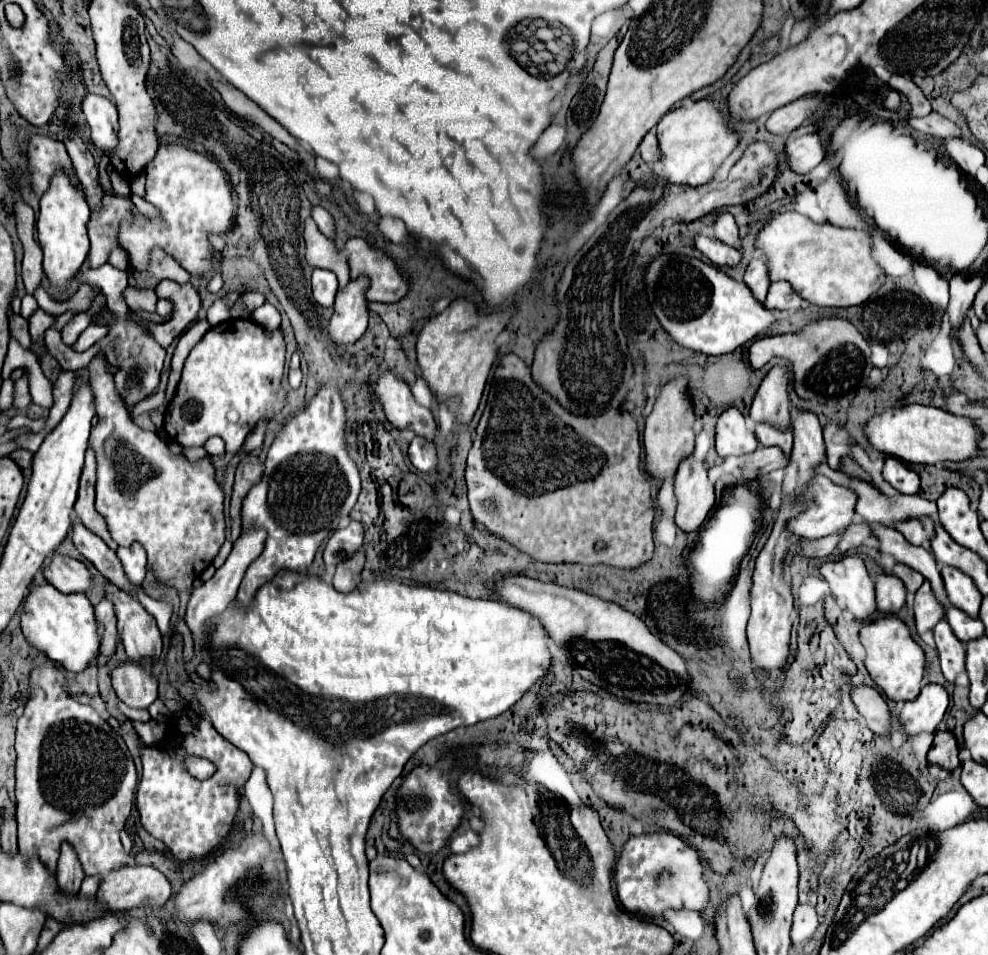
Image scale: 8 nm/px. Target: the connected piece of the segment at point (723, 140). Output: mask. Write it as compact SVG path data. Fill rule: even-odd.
M701 99L691 107L669 111L657 125L657 137L663 155L663 169L655 171L657 179L667 183L685 183L691 187L709 183L713 173L739 143L739 135L727 125L727 113L711 99Z

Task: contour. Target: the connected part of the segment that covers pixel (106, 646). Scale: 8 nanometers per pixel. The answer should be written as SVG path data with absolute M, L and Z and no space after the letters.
M101 599L101 603L95 607L95 615L99 621L99 633L103 637L101 655L111 655L117 643L117 617L113 603L109 599Z

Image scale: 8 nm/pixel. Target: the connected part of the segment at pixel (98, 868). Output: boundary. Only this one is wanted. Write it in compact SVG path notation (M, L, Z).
M49 659L37 663L29 677L29 699L23 715L17 721L17 843L25 861L39 859L49 873L57 873L57 859L61 843L69 843L85 875L107 875L127 865L127 851L119 841L121 823L127 821L135 789L137 771L133 759L125 747L125 741L101 719L101 715L89 705L79 705L67 691L67 679L63 671Z

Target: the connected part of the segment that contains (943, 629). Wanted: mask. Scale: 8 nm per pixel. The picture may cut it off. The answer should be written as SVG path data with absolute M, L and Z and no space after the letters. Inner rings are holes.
M941 619L935 629L935 643L937 643L937 651L939 651L939 661L941 661L941 669L947 681L955 681L955 677L965 671L965 647L959 639L955 639L955 635L951 633L951 627L947 625L945 619Z

